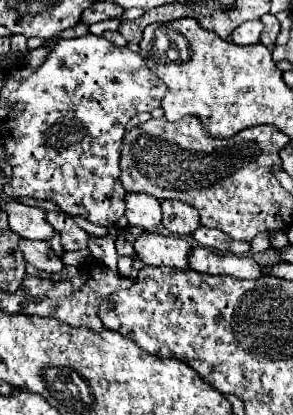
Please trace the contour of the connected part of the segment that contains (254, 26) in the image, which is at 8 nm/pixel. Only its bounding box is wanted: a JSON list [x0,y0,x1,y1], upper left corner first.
[232,20,262,46]

